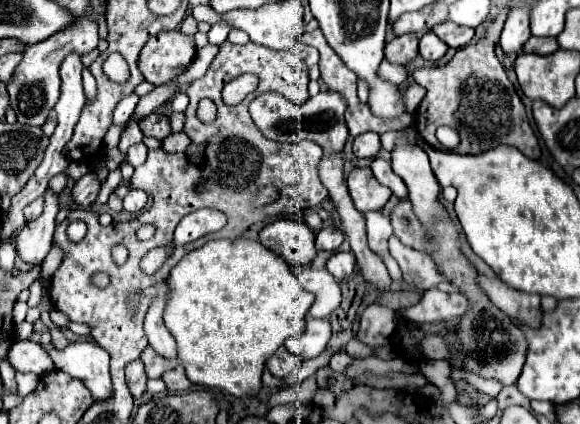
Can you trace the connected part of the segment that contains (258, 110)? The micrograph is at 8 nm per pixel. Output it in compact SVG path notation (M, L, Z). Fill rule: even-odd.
M267 92L267 94L257 96L251 102L249 112L251 112L253 122L261 128L261 132L267 138L273 138L277 142L291 142L291 132L297 132L301 138L317 142L325 154L337 154L343 150L347 136L349 136L347 126L345 126L345 118L343 118L345 108L347 108L345 98L335 94L335 92L319 92L317 96L309 98L301 106L293 106L281 94Z

